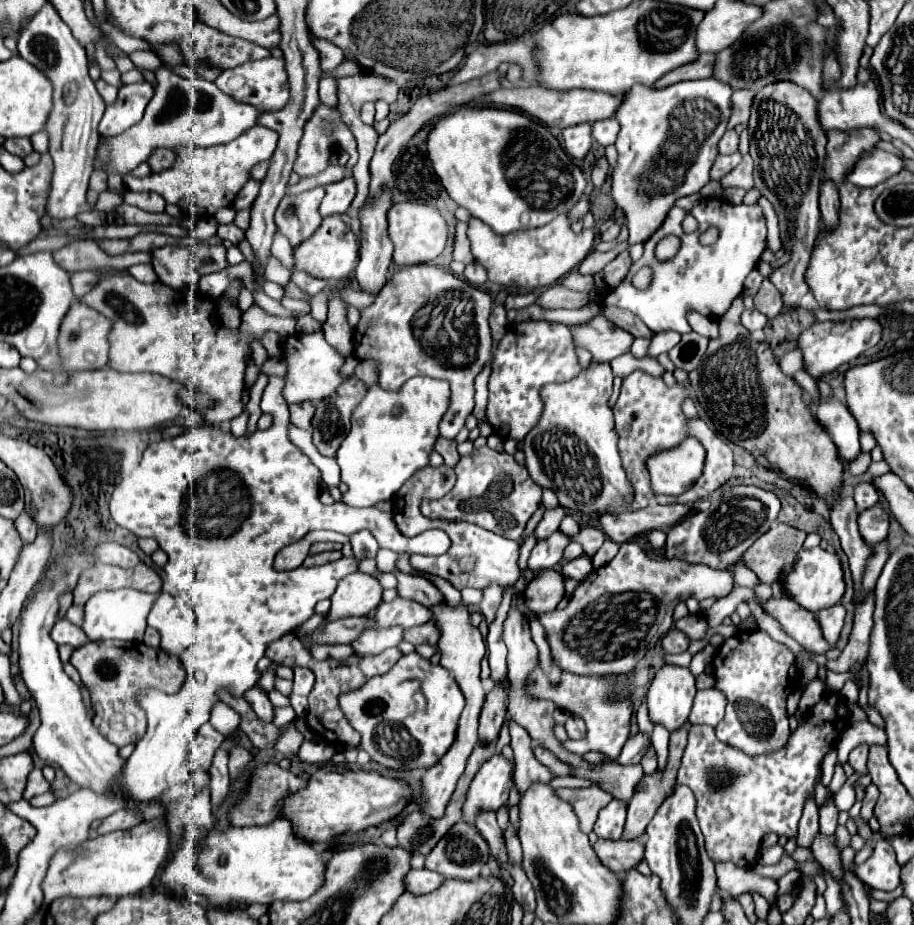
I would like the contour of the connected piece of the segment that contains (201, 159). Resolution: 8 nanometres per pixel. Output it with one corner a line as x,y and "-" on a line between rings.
256,125
252,127
252,131
240,135
232,143
212,145
206,149
184,147
184,151
176,151
178,161
174,163
172,169
152,173
142,179
134,175
124,175
124,185
130,191
138,191
138,193
158,193
166,199
166,203
178,203
178,206
185,212
190,212
190,215
213,217
220,207
232,205
234,197
238,195
242,185
248,181
250,167
260,161
270,159
272,151
276,149
276,143
278,143
276,131

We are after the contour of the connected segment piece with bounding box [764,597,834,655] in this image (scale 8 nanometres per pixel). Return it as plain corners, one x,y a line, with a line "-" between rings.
772,597
764,609
768,615
776,617
782,623
784,631
792,639
796,639
806,651
816,653
816,655
826,655
826,651
830,651
834,647
832,643
828,643
824,639
816,613
804,609
794,599
790,599
790,597
774,599

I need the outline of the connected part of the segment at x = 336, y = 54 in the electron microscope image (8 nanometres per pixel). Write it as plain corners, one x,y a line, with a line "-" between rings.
310,35
310,41
318,49
318,53
320,53
320,67
324,71
336,69
344,61
344,53
340,51
340,47
332,45
328,39
320,39
316,35

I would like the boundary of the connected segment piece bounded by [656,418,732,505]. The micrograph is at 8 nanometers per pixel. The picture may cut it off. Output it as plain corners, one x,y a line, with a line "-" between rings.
702,418
690,421
690,435
700,439
700,443
706,447
704,475
698,479
696,487
692,487
684,495
678,495
678,497
658,495
656,499
662,505
670,505
670,503
694,505
696,501
708,497
712,491
722,487
730,479
730,475
732,475
732,447
724,436
717,433

